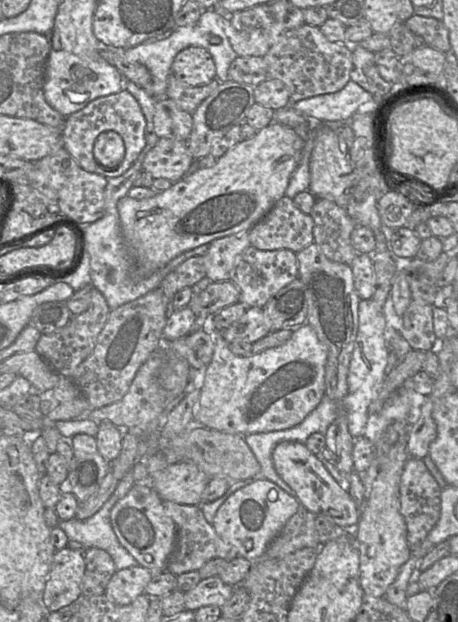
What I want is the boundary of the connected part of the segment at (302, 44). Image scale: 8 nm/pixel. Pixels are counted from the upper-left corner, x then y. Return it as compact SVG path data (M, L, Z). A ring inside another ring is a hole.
M303 24L285 30L264 55L268 79L281 80L290 91L290 102L340 91L350 79L353 46L329 41L319 27Z

